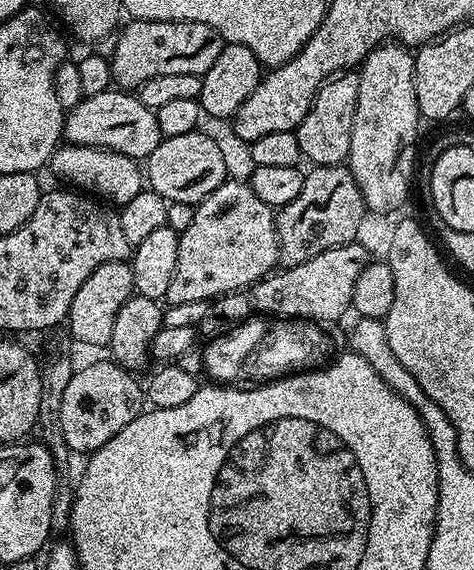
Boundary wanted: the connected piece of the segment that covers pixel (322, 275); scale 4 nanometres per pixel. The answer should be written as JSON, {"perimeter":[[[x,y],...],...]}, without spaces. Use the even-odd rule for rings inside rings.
{"perimeter":[[[354,241],[347,246],[329,248],[329,252],[321,252],[321,256],[305,260],[305,264],[276,269],[248,290],[222,294],[208,305],[205,316],[201,316],[198,337],[210,340],[234,330],[239,323],[247,321],[252,311],[259,316],[293,318],[316,324],[337,321],[343,313],[351,310],[353,288],[369,261],[366,248],[359,245],[358,241]],[[251,306],[255,310],[251,310]]]}

